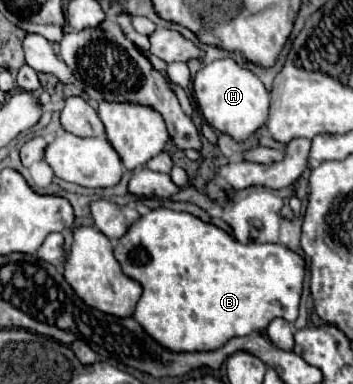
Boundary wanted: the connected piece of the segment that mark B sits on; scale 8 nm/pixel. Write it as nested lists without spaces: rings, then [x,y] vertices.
[[[155,209],[141,215],[127,233],[117,241],[115,259],[121,271],[141,283],[143,295],[135,307],[133,319],[161,347],[173,353],[197,353],[223,347],[231,337],[251,335],[269,325],[271,319],[283,317],[293,323],[299,314],[299,299],[305,275],[303,259],[283,245],[273,243],[239,243],[223,229],[203,223],[189,213]]]

